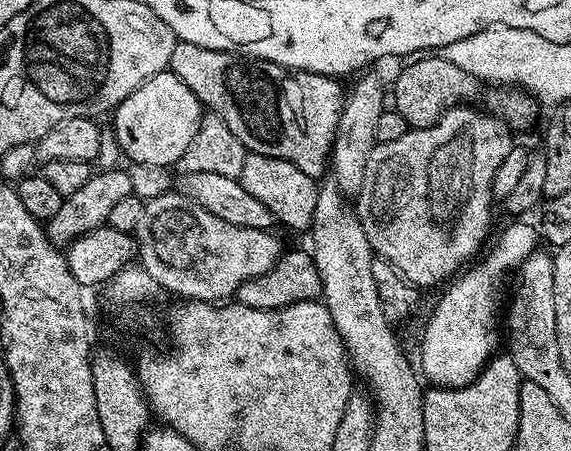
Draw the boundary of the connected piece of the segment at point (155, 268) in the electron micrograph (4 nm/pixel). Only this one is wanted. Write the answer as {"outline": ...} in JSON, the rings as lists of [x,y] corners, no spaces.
{"outline":[[[170,191],[157,195],[145,204],[145,215],[141,215],[137,230],[137,257],[143,270],[155,280],[160,290],[168,289],[176,293],[179,299],[223,303],[234,298],[241,283],[257,279],[257,275],[265,275],[265,271],[269,271],[285,252],[285,245],[279,242],[276,235],[276,232],[270,230],[233,227],[233,223],[225,223],[225,219],[209,215],[209,211],[205,211],[205,207],[197,202],[182,197],[177,191]]]}

